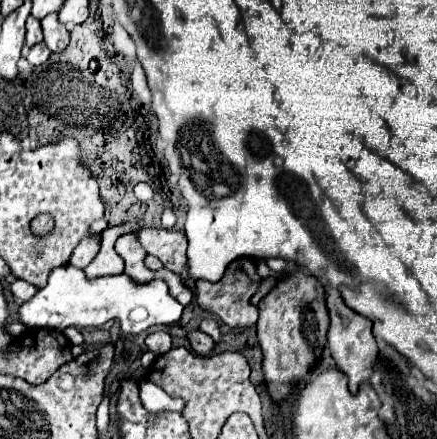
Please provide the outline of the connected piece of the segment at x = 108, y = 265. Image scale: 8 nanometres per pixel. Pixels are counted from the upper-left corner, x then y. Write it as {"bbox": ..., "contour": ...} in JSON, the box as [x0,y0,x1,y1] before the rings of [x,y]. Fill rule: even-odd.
{"bbox":[83,219,141,279],"contour":[[[135,219],[135,221],[129,221],[125,225],[119,225],[119,227],[107,227],[103,231],[103,237],[101,237],[101,249],[97,253],[97,257],[83,269],[87,279],[97,279],[97,277],[103,277],[103,275],[119,275],[123,273],[123,259],[114,250],[115,239],[127,231],[135,231],[139,229],[141,221]]]}

